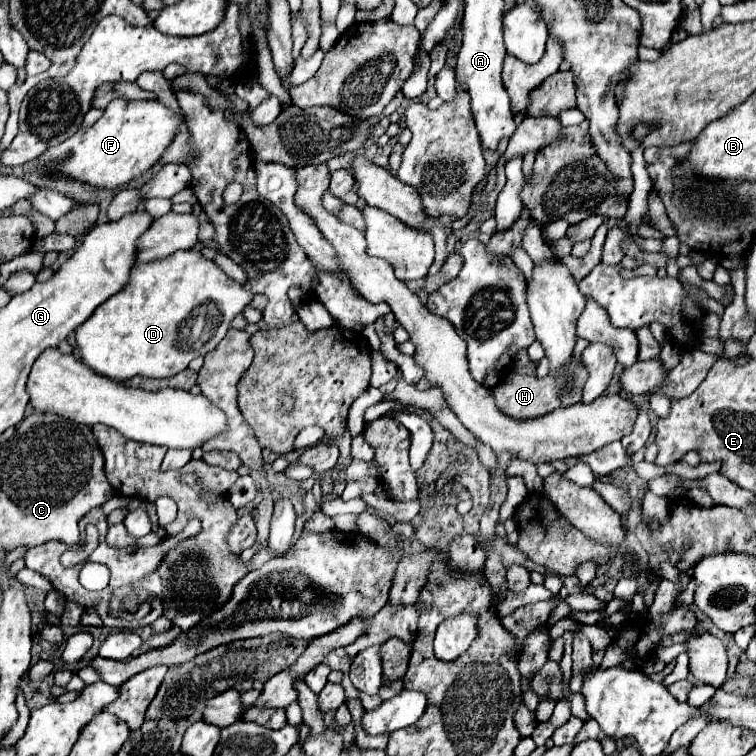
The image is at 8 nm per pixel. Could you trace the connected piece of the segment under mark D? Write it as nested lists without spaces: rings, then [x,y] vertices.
[[[176,251],[166,259],[136,265],[124,289],[104,301],[92,313],[92,317],[76,329],[76,347],[80,349],[82,361],[88,367],[116,381],[126,381],[136,375],[154,379],[174,377],[174,373],[186,369],[194,357],[206,355],[218,347],[230,329],[232,317],[242,313],[250,299],[252,291],[248,291],[242,283],[226,277],[226,273],[214,265],[214,261],[204,259],[202,253]]]

